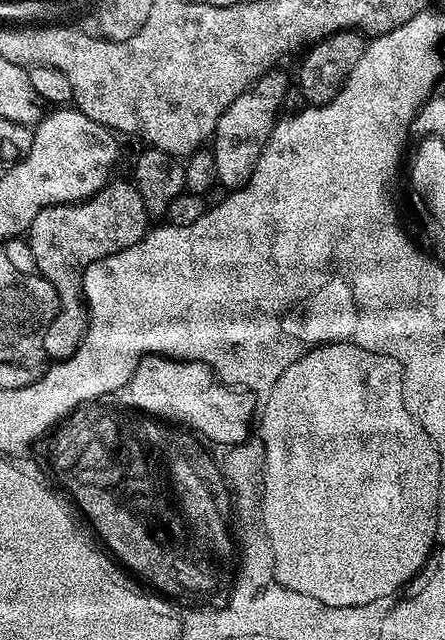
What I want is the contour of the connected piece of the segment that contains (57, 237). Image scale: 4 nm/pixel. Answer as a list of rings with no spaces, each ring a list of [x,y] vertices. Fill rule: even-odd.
[[[110,181],[94,197],[82,202],[43,208],[28,230],[27,241],[39,274],[49,280],[60,304],[42,338],[42,346],[50,361],[68,359],[86,341],[91,314],[83,296],[85,268],[97,259],[115,255],[139,243],[149,229],[149,215],[139,190],[130,181],[115,181]]]

